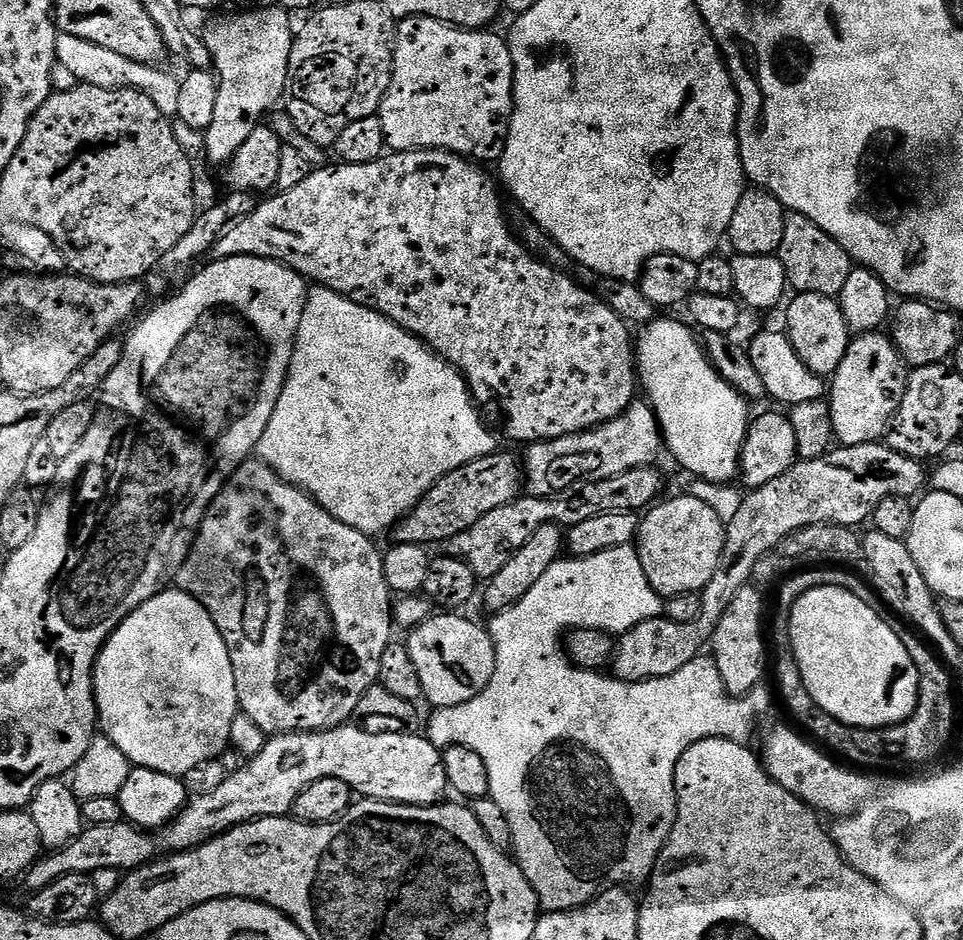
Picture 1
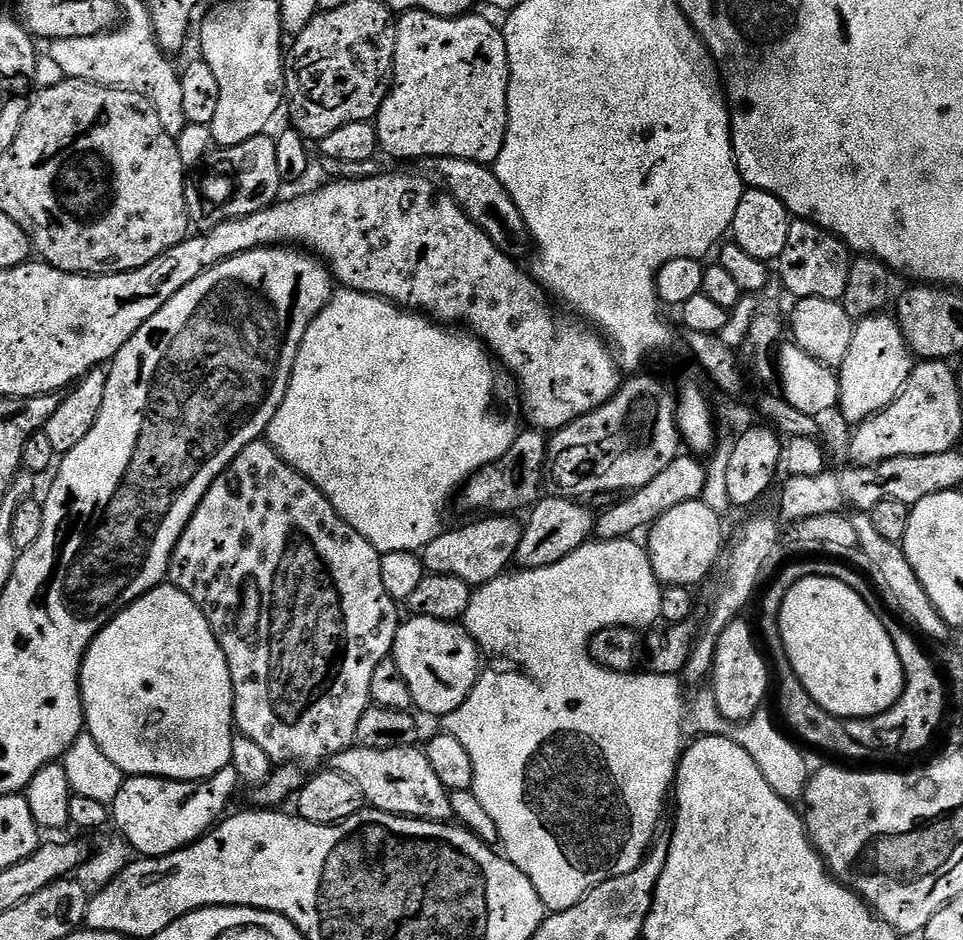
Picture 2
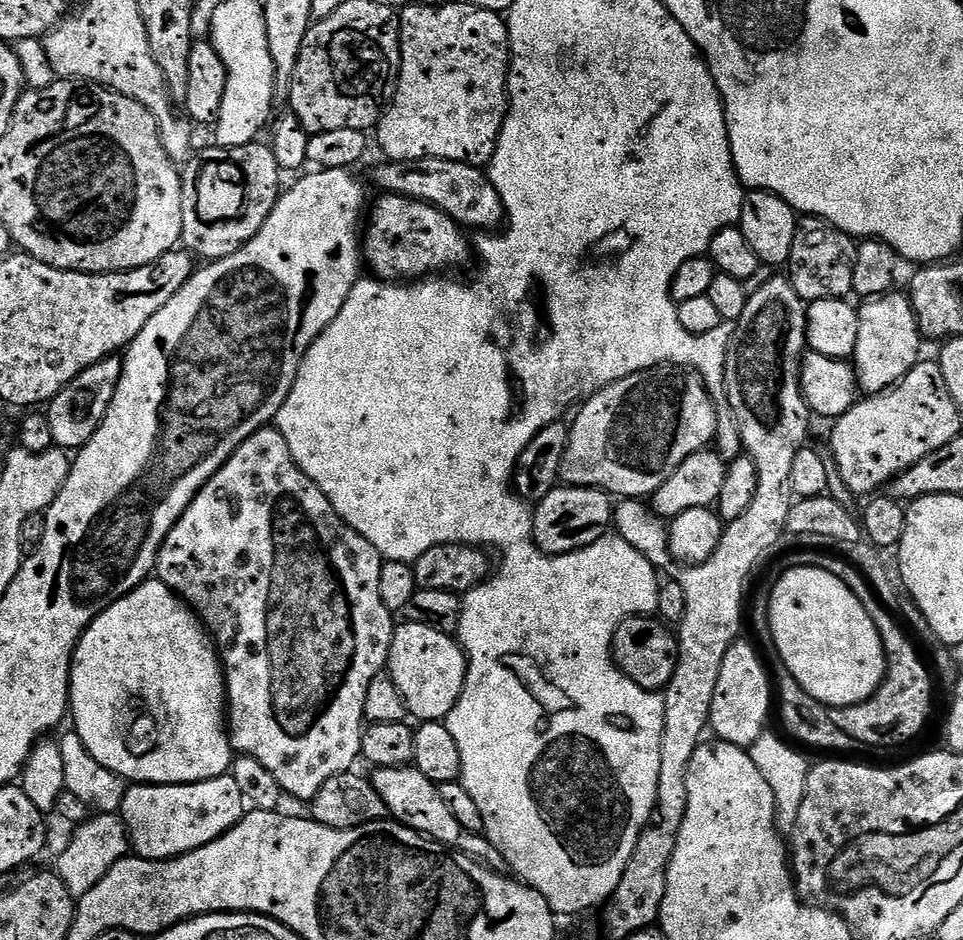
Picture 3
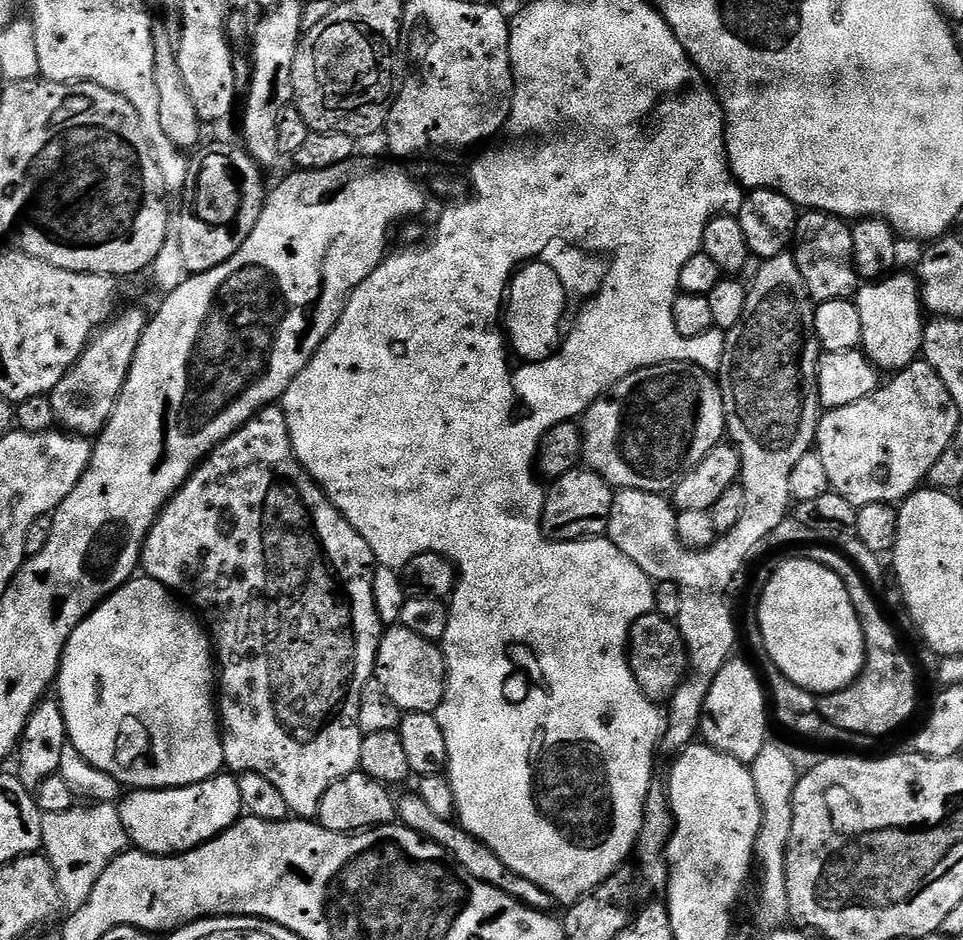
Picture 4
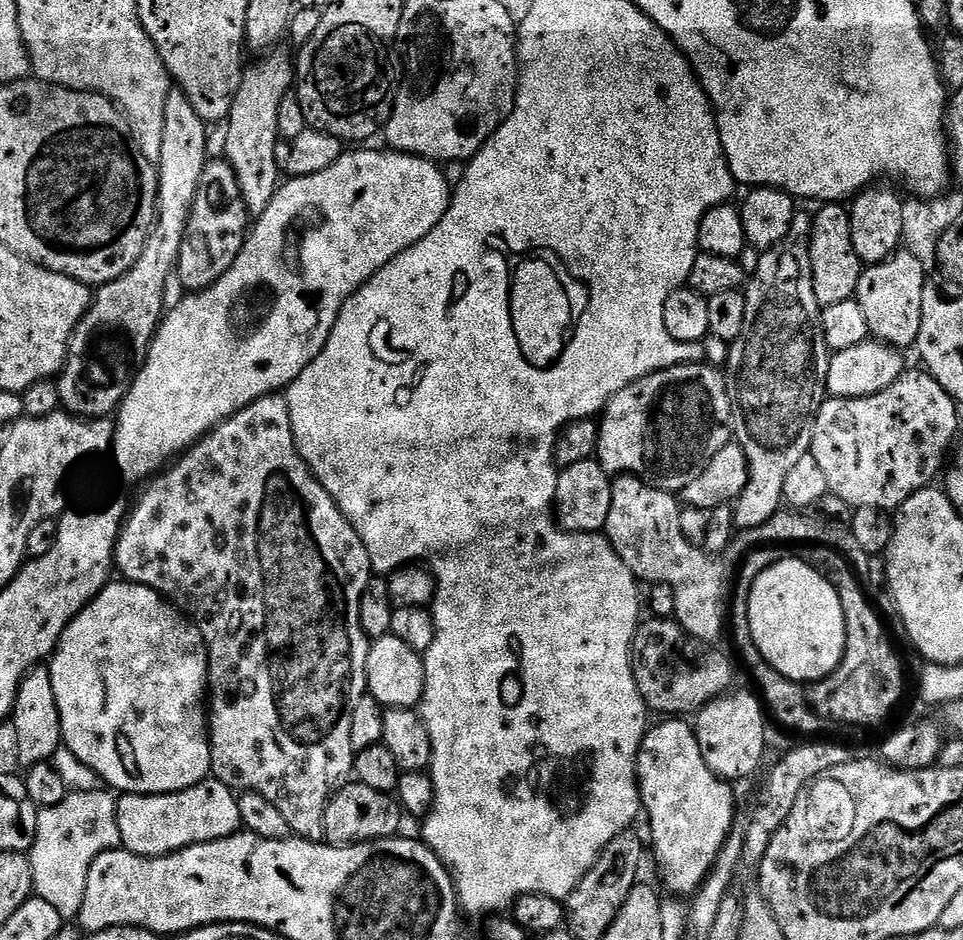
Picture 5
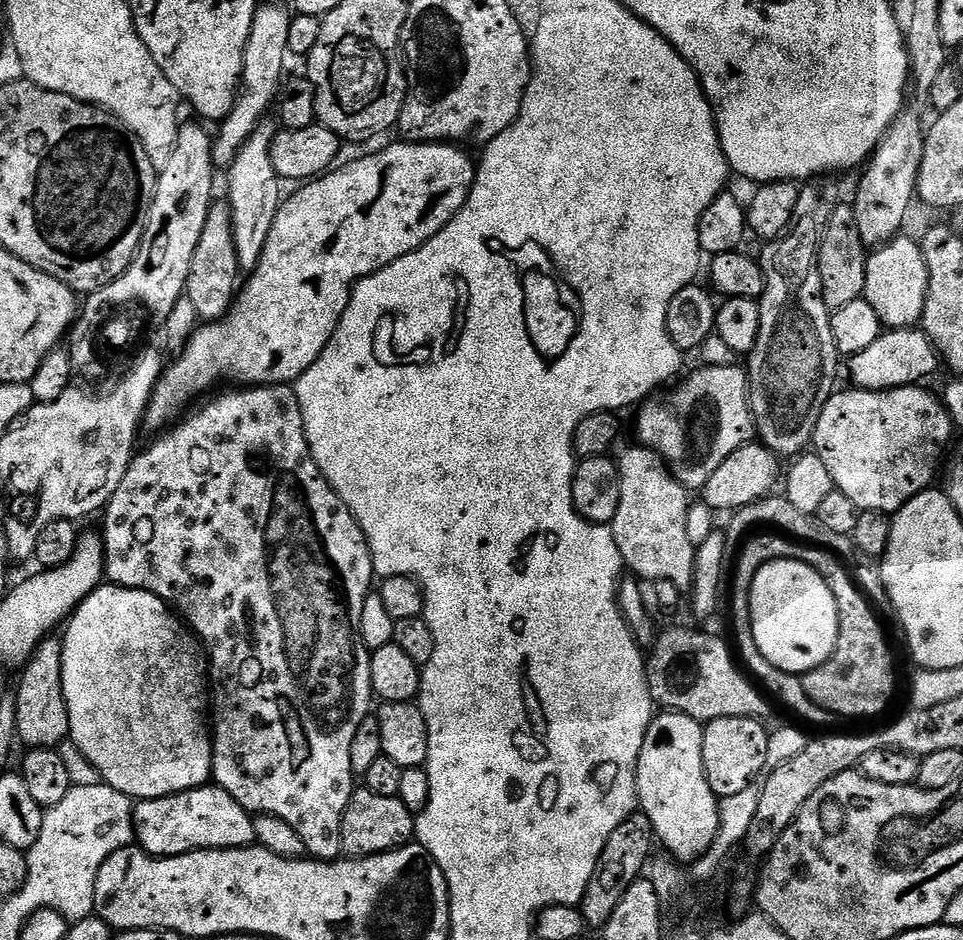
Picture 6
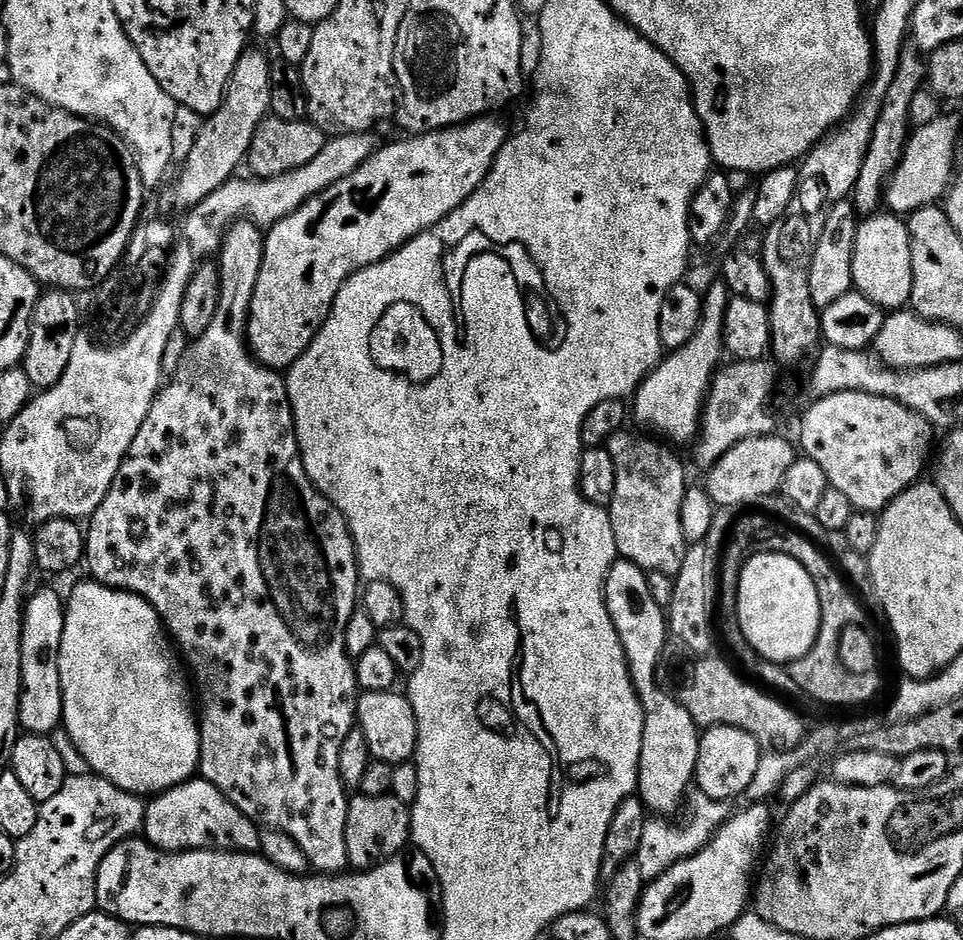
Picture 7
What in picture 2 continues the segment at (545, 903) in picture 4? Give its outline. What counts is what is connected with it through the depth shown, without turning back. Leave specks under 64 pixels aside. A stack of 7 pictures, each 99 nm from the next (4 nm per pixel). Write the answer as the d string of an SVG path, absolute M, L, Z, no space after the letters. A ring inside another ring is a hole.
M353 746L344 752L339 752L334 758L335 771L346 774L350 782L358 785L362 790L365 801L371 807L389 812L395 816L413 816L416 820L438 820L448 822L453 819L452 802L447 788L438 782L438 774L434 774L434 766L430 766L427 751L419 747L391 748L390 750L374 750L373 748L361 748Z

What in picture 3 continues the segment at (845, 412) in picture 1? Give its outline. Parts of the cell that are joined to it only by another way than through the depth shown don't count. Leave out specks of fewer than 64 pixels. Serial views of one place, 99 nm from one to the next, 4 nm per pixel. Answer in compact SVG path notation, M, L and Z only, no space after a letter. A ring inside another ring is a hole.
M900 290L887 292L884 296L877 296L861 304L864 305L859 305L858 308L858 342L851 357L856 370L856 382L861 393L886 392L902 377L910 374L913 366L920 363L920 327L911 299L905 293L903 296Z

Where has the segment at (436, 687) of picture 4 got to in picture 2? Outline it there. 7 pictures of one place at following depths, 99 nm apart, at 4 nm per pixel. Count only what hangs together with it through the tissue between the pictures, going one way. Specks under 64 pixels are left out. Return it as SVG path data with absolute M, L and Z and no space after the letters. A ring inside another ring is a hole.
M412 616L401 623L396 631L396 640L392 644L391 659L398 662L402 674L406 674L406 682L410 686L412 702L417 713L425 712L428 716L443 718L466 702L466 698L472 695L472 691L478 686L482 663L481 645L473 638L463 623L451 620L439 620L438 618L422 618Z

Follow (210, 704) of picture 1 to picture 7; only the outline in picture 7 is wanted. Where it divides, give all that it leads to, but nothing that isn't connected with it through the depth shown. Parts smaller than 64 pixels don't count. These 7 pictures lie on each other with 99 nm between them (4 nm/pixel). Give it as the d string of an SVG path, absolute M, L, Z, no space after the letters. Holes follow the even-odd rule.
M87 583L78 585L73 590L72 597L69 595L66 600L62 646L60 647L60 673L62 674L62 694L64 695L62 728L63 731L70 734L74 746L78 746L78 750L82 750L82 758L86 758L89 769L95 775L101 776L103 780L109 780L110 783L122 790L133 792L135 796L152 798L193 779L200 766L200 726L197 713L194 711L194 696L190 691L190 680L186 675L186 668L181 657L174 651L173 641L163 622L160 621L160 615L156 613L154 606L150 606L150 602L146 602L133 592L117 592L116 589L108 588L105 584Z

